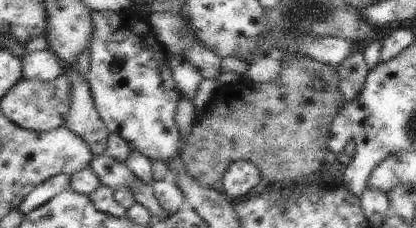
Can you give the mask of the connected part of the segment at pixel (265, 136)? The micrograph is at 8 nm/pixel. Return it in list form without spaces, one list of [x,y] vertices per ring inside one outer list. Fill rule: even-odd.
[[[303,57],[296,61],[283,61],[282,71],[273,82],[257,85],[244,76],[234,85],[220,86],[209,108],[197,118],[182,150],[187,172],[202,187],[217,187],[229,166],[237,161],[251,161],[271,183],[287,178],[298,182],[319,175],[328,153],[326,140],[329,123],[346,101],[338,89],[340,78],[336,70],[337,67],[333,65]],[[315,78],[320,78],[326,84],[323,90],[313,88]]]

